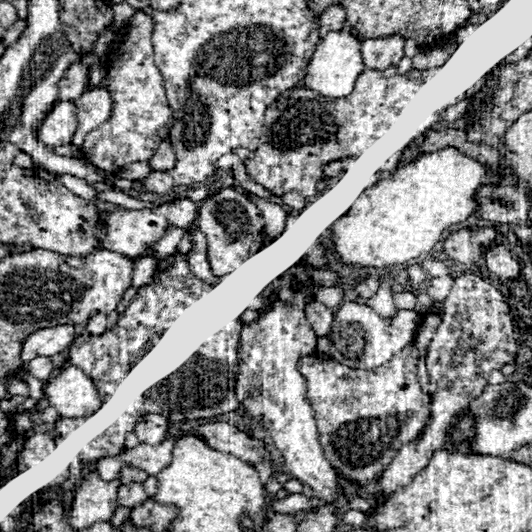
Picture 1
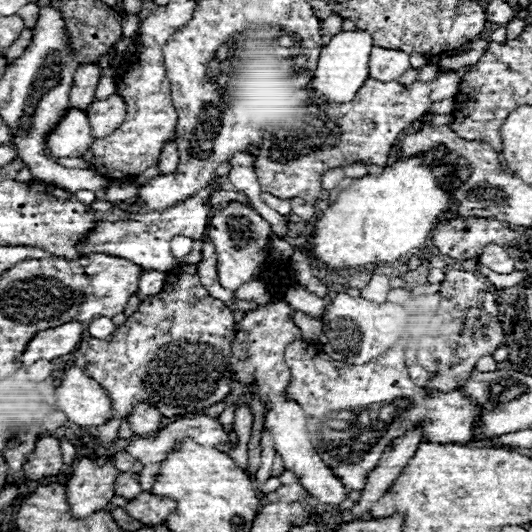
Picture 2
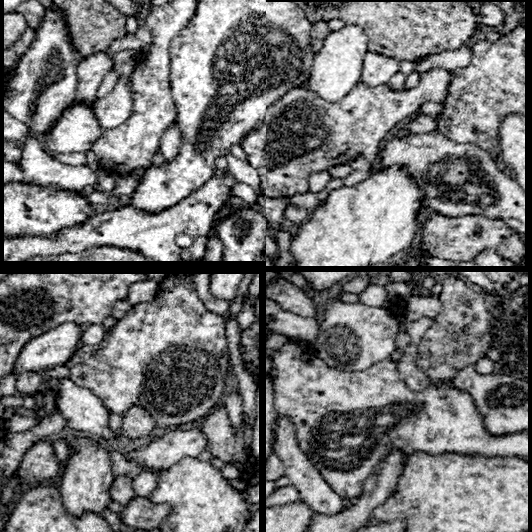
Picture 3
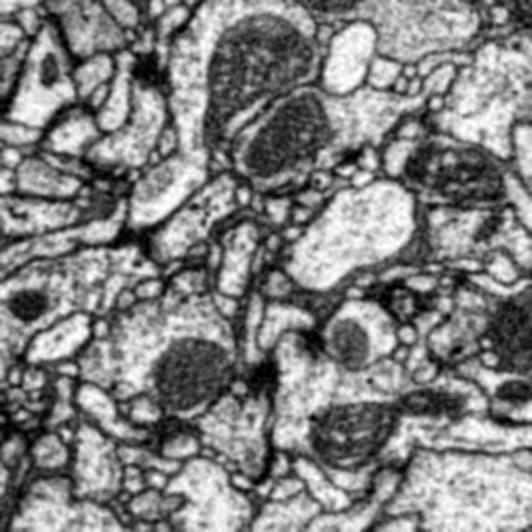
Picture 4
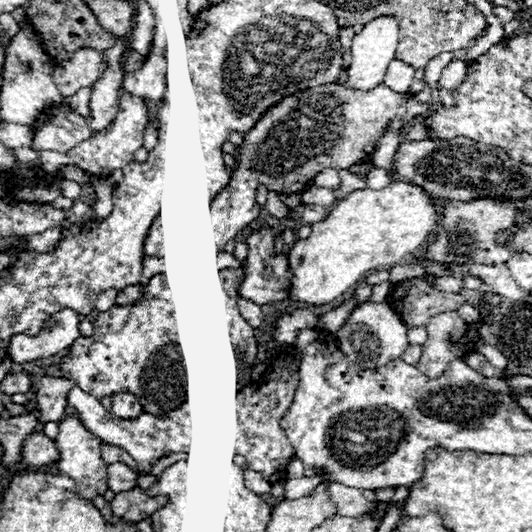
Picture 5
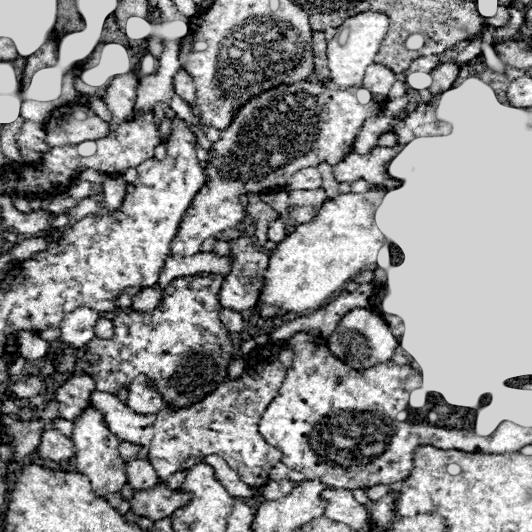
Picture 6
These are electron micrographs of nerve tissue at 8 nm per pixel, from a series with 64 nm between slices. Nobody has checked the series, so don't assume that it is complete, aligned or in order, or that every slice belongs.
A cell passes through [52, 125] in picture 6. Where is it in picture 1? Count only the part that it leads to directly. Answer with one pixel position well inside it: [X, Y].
[58, 128]

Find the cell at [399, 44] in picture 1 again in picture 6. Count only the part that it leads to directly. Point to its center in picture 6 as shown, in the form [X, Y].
[379, 81]

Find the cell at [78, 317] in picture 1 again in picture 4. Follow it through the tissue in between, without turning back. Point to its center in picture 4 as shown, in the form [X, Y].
[241, 50]

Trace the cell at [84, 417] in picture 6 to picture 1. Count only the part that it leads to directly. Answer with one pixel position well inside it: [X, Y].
[95, 501]

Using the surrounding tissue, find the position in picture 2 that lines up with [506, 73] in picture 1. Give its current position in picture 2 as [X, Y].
[494, 61]

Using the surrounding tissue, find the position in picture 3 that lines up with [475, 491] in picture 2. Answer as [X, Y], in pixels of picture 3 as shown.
[470, 496]

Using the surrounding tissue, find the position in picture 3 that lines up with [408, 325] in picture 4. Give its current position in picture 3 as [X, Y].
[403, 330]

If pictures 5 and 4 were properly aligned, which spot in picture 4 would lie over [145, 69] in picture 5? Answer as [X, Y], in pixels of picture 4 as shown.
[156, 69]

